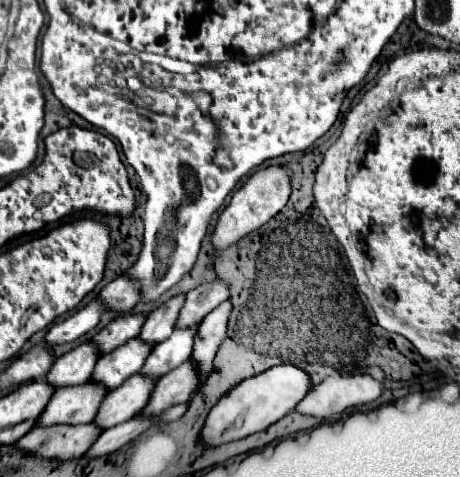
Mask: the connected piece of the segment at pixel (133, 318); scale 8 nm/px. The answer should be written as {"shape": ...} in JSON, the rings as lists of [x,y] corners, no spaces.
{"shape":[[[144,312],[144,314],[120,314],[106,328],[102,328],[92,340],[98,344],[102,354],[108,354],[114,348],[122,346],[126,340],[136,338],[138,330],[142,328],[142,322],[146,322],[146,318],[148,318],[148,312]]]}

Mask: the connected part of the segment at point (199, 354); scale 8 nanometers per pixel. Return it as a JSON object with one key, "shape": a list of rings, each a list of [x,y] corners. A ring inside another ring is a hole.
{"shape":[[[226,300],[218,308],[214,308],[200,324],[200,332],[194,340],[194,352],[192,358],[200,364],[200,372],[206,376],[212,370],[214,354],[220,348],[220,342],[226,338],[228,330],[228,318],[230,318],[232,302]]]}

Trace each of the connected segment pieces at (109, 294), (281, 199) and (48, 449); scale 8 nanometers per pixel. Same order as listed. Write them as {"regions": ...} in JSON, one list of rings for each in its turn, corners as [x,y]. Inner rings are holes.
{"regions":[[[[122,274],[110,284],[106,284],[98,296],[108,306],[108,310],[114,310],[120,314],[120,312],[130,312],[140,302],[142,290],[136,280]]],[[[266,166],[258,172],[254,172],[248,182],[234,192],[228,208],[220,214],[218,224],[214,226],[214,236],[212,242],[218,250],[228,248],[230,244],[238,242],[240,238],[244,238],[248,232],[260,228],[262,224],[266,224],[272,216],[276,216],[288,202],[290,194],[292,194],[292,178],[290,178],[290,170],[286,166]]],[[[82,424],[82,426],[42,426],[30,430],[24,438],[18,440],[18,448],[32,452],[50,460],[72,460],[80,458],[102,434],[100,426]]]]}

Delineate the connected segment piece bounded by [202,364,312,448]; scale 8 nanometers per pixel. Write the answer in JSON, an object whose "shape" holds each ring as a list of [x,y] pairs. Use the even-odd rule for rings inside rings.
{"shape":[[[290,364],[274,366],[254,378],[242,380],[238,386],[234,386],[234,390],[228,390],[226,396],[222,396],[218,404],[210,410],[202,428],[202,446],[214,448],[262,432],[270,424],[278,422],[282,416],[286,416],[290,410],[294,410],[294,406],[306,396],[310,386],[312,384],[308,374]]]}

